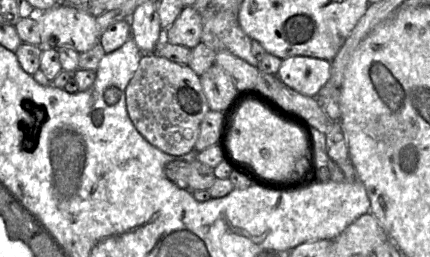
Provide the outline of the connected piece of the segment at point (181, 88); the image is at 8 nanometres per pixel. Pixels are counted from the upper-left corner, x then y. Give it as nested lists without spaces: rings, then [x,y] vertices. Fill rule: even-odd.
[[[157,53],[142,55],[126,87],[126,106],[137,131],[152,146],[174,156],[194,149],[201,122],[210,110],[200,76],[188,65],[172,62]]]

